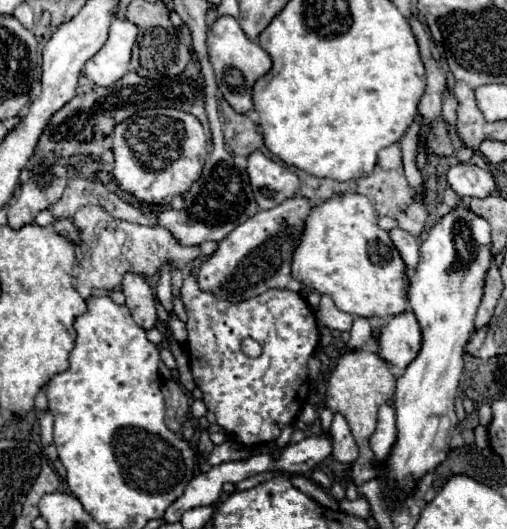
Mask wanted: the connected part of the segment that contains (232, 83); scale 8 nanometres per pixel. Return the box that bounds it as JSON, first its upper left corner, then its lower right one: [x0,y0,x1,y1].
[208,16,272,114]

